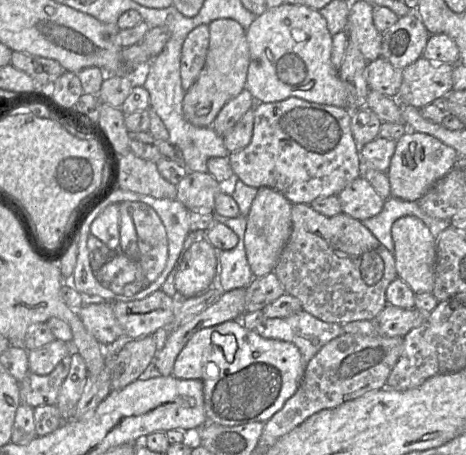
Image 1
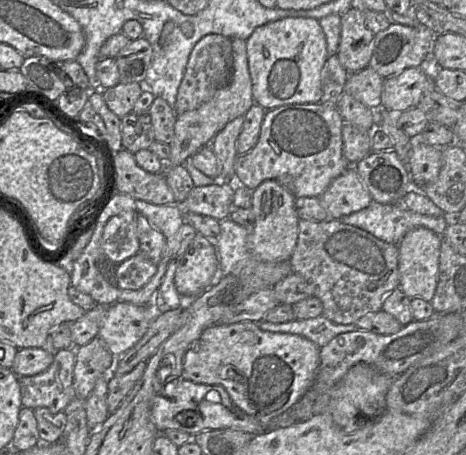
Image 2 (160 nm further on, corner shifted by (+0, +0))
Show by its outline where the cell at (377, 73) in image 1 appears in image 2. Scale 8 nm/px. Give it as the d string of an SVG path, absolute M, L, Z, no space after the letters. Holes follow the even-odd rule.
M371 67L349 74L344 91L351 94L365 106L377 108L381 105L381 93L384 79Z

